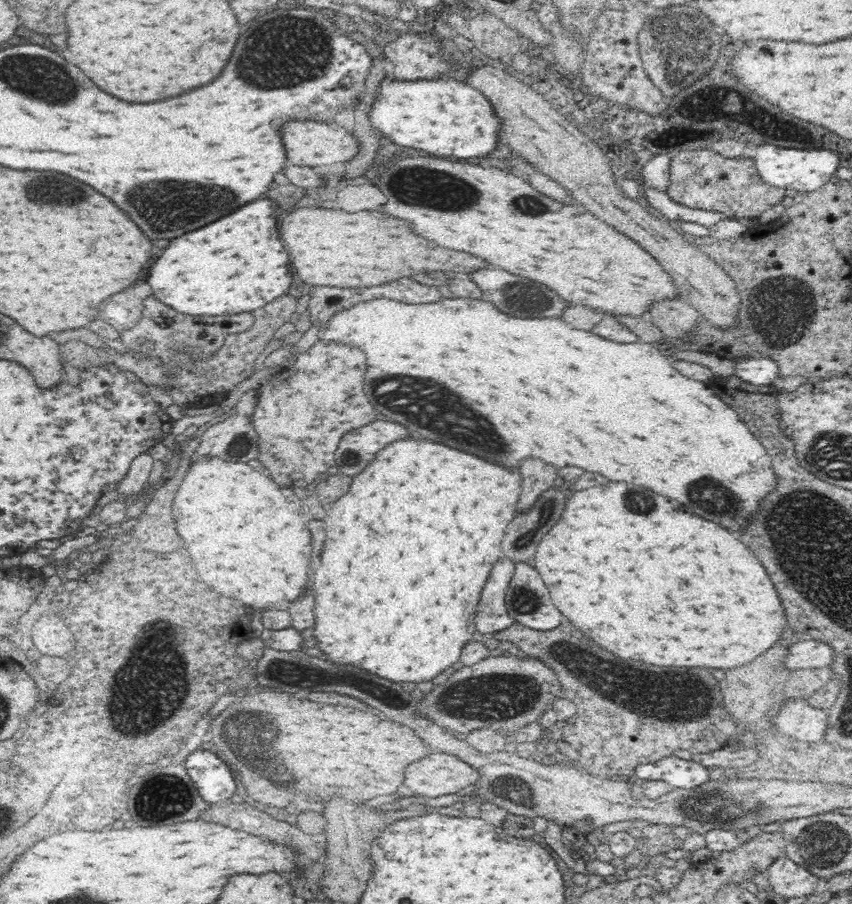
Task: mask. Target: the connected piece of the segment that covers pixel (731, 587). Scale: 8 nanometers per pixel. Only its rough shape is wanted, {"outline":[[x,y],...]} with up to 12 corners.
{"outline":[[574,492],[534,566],[598,646],[736,668],[780,640],[722,526]]}

